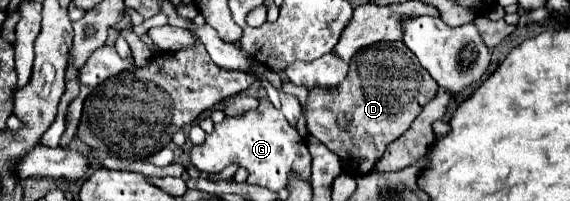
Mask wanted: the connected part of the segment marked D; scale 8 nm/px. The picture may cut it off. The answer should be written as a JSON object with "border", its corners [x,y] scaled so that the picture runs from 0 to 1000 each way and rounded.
{"border":[[[707,209],[651,219],[626,259],[616,299],[609,388],[588,438],[546,438],[535,507],[535,607],[546,677],[563,697],[577,746],[598,786],[602,856],[626,886],[654,846],[658,806],[672,776],[675,736],[693,706],[707,657],[718,647],[725,597],[739,567],[742,517],[749,517],[767,468],[767,408],[732,318],[732,289]]]}

